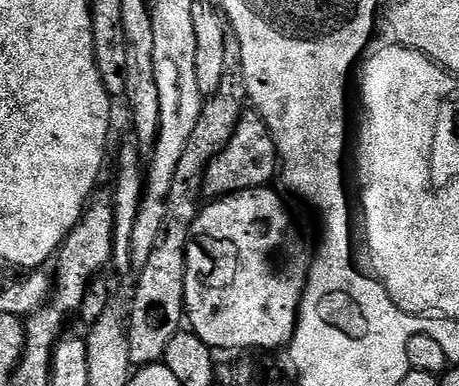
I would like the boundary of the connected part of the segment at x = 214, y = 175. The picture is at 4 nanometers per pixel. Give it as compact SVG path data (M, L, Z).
M248 110L241 115L224 147L208 161L202 177L202 192L208 198L233 196L235 192L271 185L272 175L275 177L277 172L278 157L275 141L268 133L264 121L255 111Z

